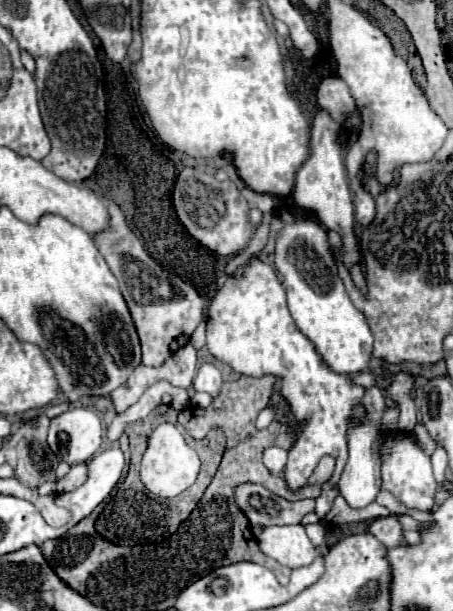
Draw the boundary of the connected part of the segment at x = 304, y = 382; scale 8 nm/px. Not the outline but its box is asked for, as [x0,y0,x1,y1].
[207,256,365,522]

